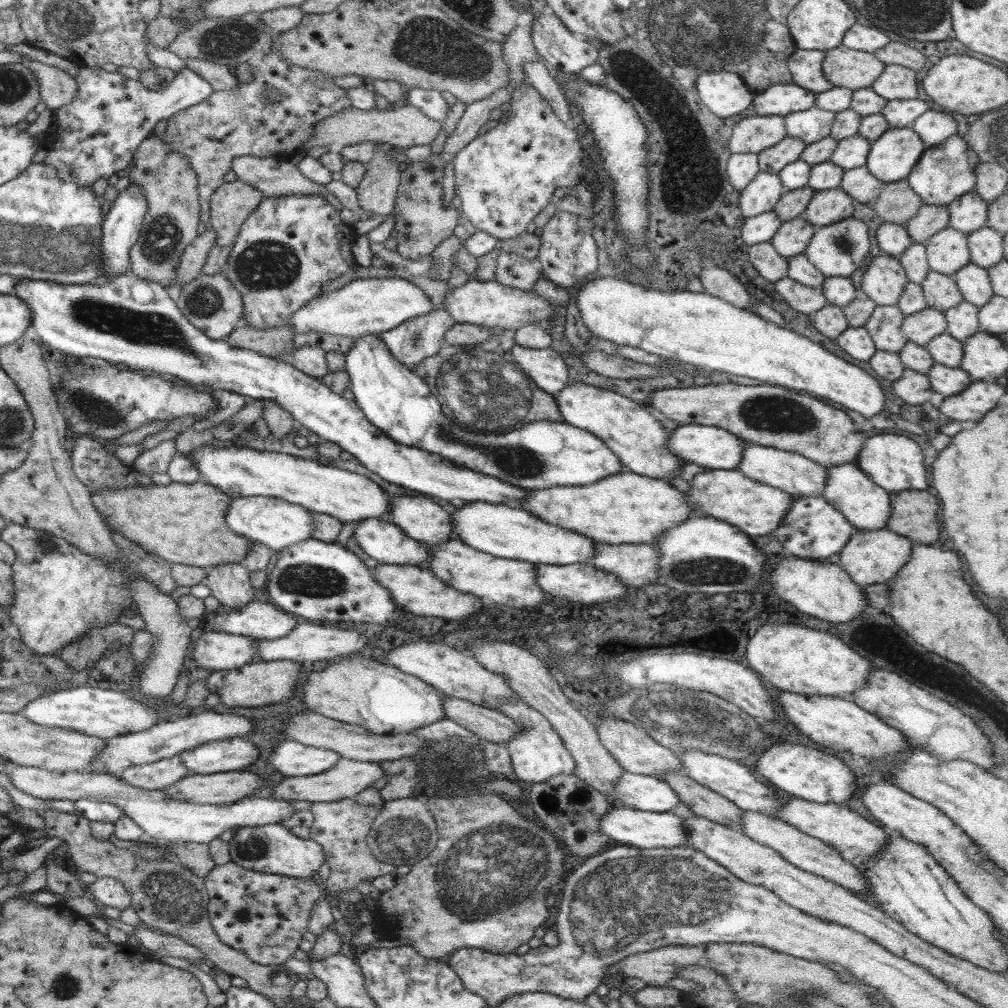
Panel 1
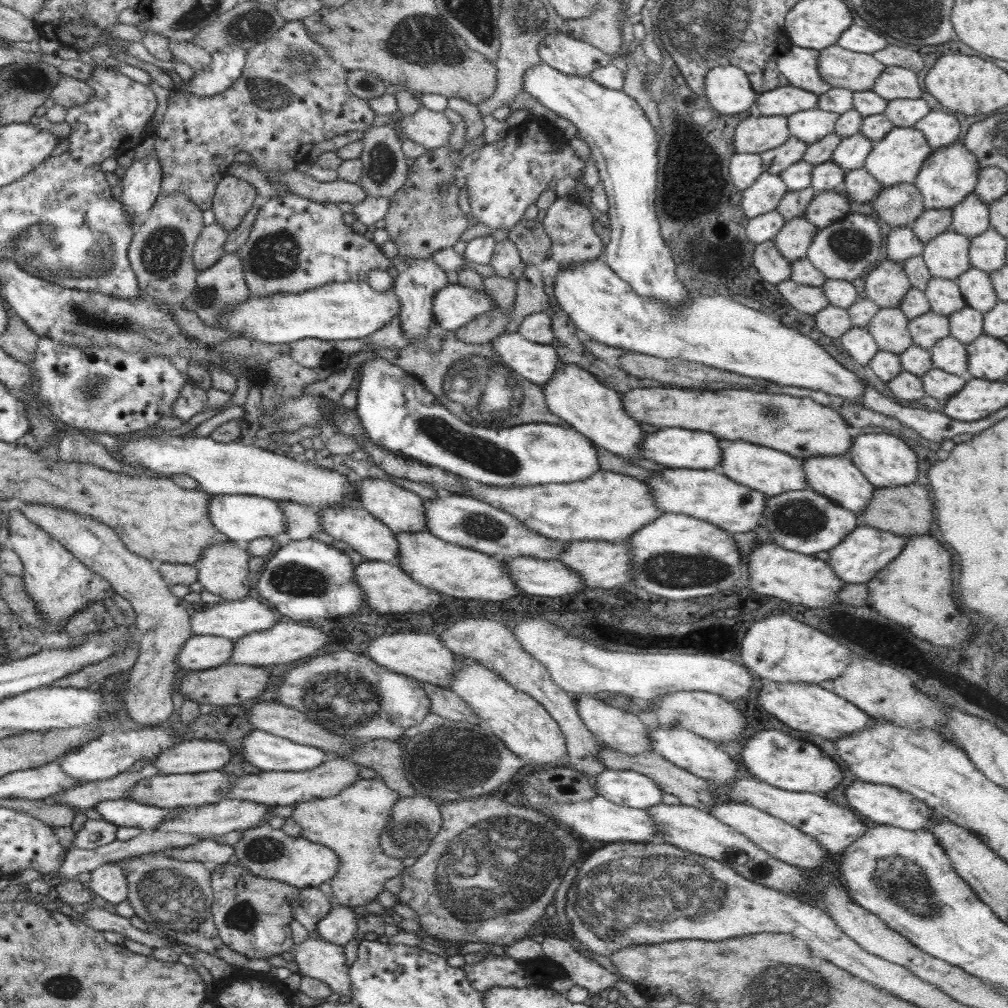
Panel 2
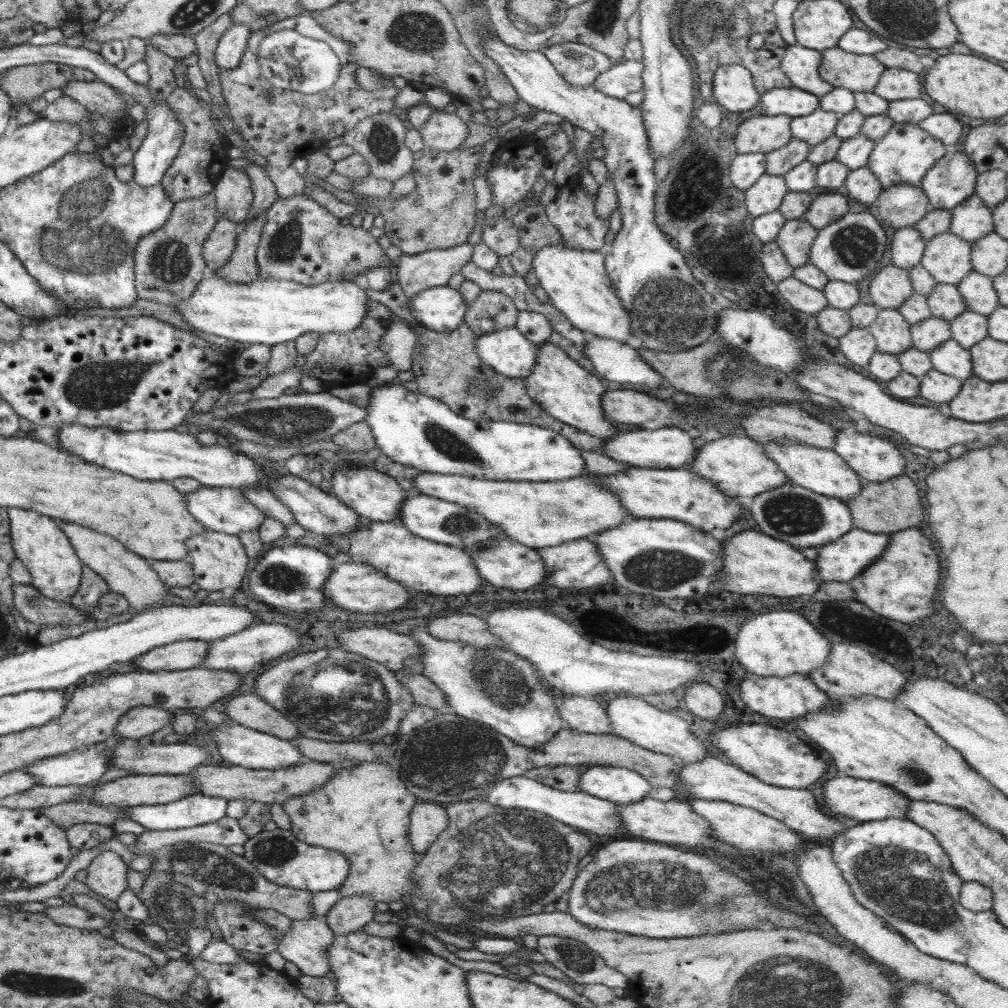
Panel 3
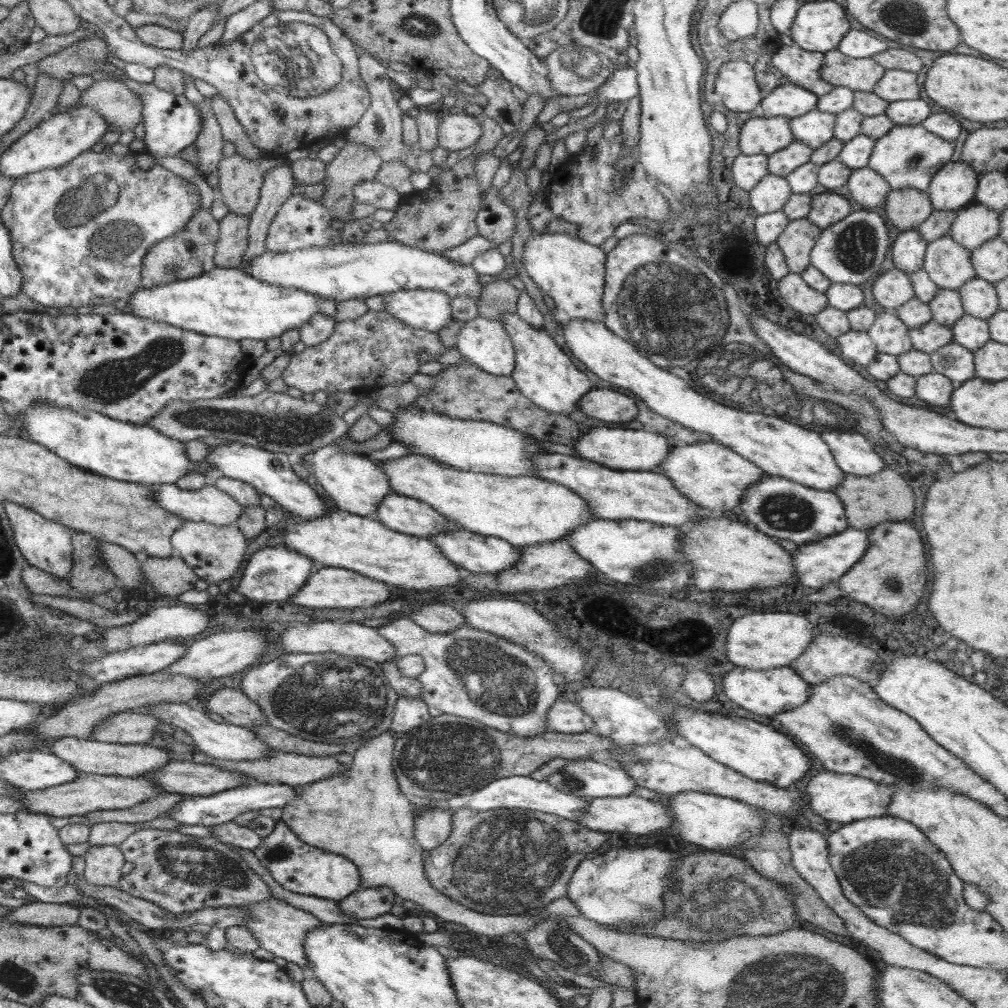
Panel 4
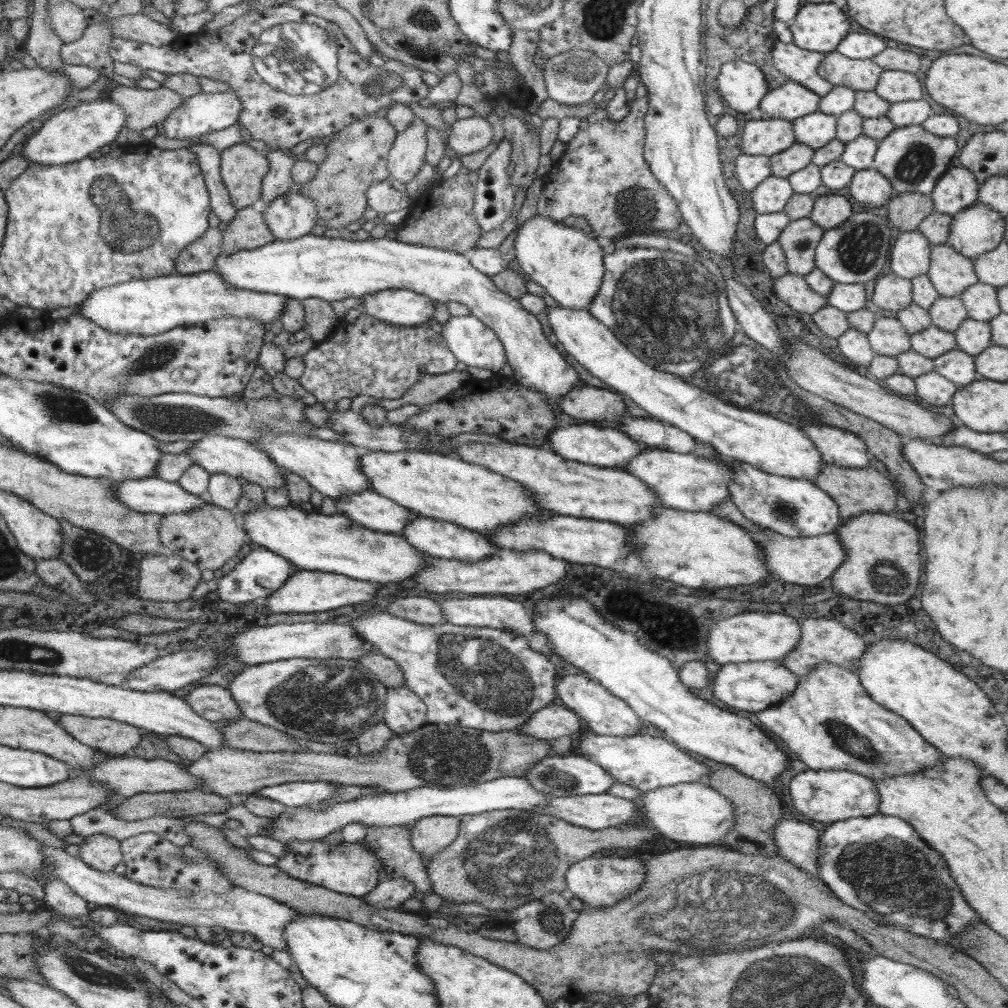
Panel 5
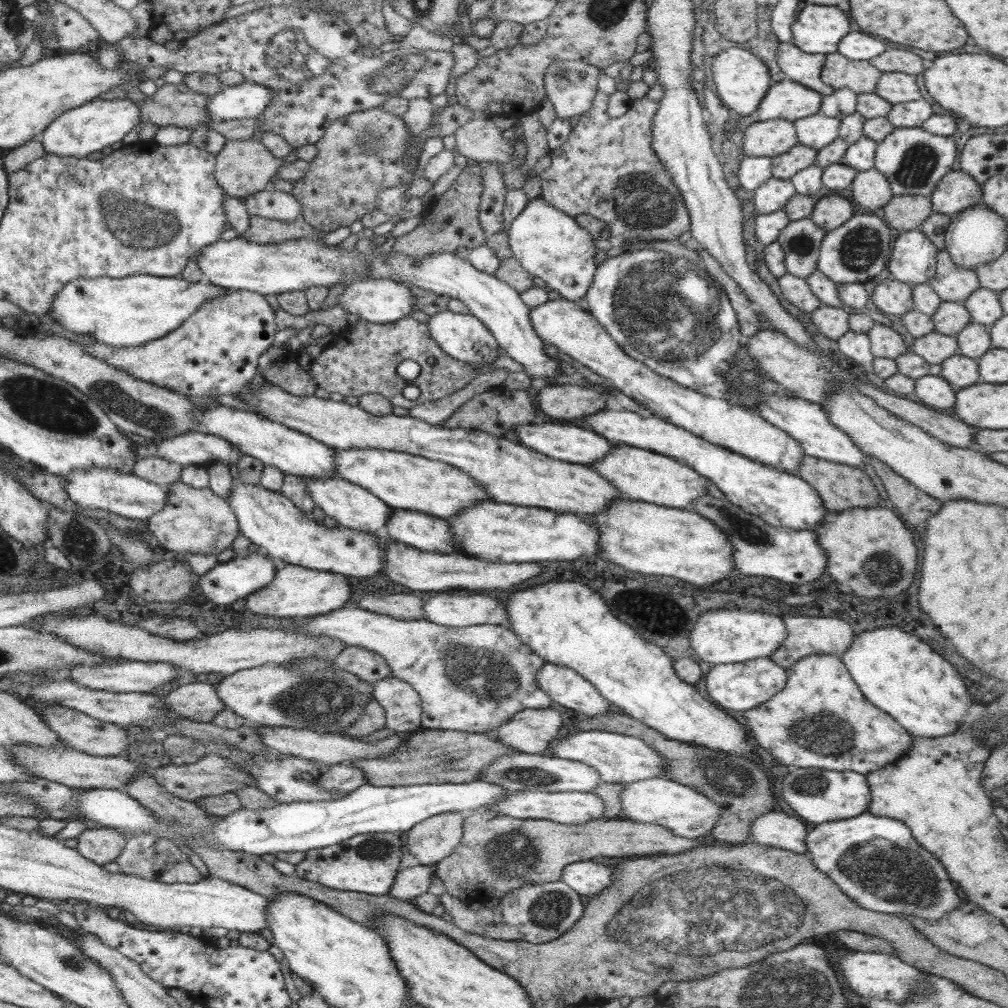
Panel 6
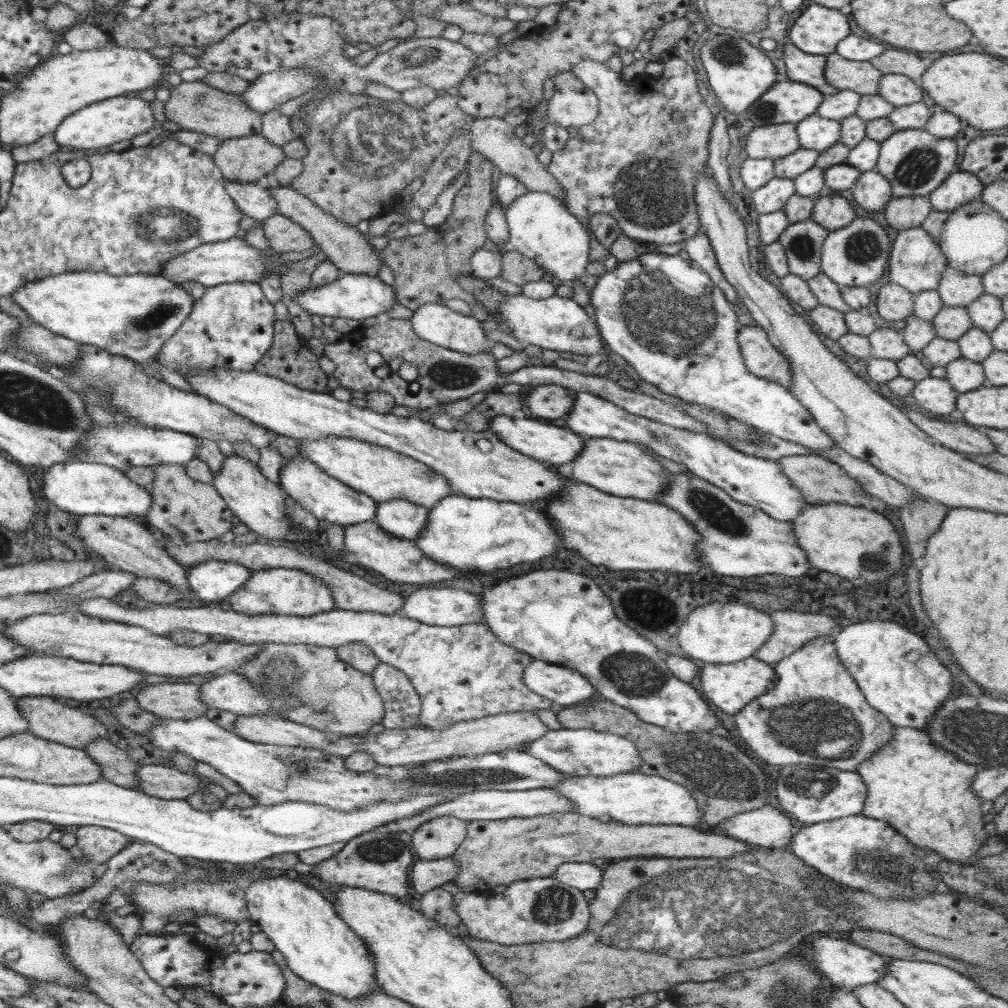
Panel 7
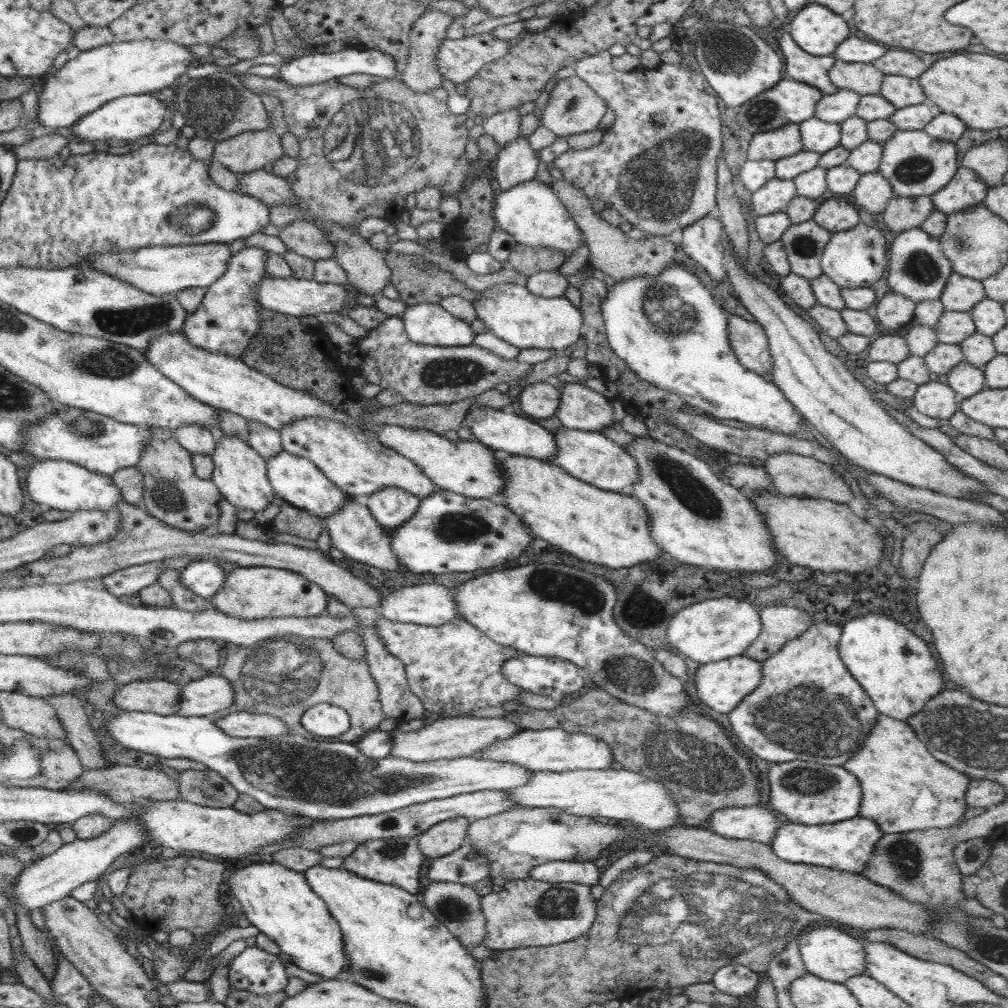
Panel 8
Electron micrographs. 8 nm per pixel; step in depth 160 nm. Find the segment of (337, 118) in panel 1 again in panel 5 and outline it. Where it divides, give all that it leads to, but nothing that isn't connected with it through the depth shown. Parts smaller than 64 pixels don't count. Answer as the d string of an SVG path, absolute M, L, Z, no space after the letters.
M480 115L457 119L454 123L448 125L444 140L458 154L472 154L472 152L481 151L493 142L493 128Z

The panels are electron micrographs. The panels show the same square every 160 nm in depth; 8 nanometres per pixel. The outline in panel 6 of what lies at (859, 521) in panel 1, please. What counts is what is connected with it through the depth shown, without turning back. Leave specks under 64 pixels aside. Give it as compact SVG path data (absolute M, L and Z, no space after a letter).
M566 299L549 300L530 309L530 324L543 340L558 348L560 352L572 357L596 374L603 376L620 392L635 400L647 414L661 418L674 426L696 436L742 454L754 462L762 463L772 469L783 470L800 477L799 467L805 455L801 446L777 426L765 421L752 409L732 404L726 399L712 398L695 390L677 385L669 378L650 370L648 366L629 357L616 341L593 318L588 311Z

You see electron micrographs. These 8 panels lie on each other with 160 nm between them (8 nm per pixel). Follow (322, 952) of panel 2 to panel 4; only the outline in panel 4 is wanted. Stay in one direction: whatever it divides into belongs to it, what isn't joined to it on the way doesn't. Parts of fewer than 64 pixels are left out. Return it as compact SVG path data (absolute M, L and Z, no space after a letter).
M269 898L260 902L252 902L243 906L236 906L247 912L244 925L259 942L259 945L272 952L273 956L284 958L287 962L297 964L304 968L307 966L307 958L304 954L303 942L310 931L321 925L321 922L309 912L304 912L278 898Z

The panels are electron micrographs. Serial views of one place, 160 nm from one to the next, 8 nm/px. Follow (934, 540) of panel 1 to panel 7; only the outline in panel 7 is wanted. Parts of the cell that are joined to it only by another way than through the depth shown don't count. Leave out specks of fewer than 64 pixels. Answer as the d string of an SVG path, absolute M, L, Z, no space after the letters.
M803 454L792 455L780 458L777 463L781 471L789 478L797 489L804 495L808 504L824 504L836 502L850 506L862 506L863 490L857 482L848 476L840 466L828 462L829 460L822 455Z

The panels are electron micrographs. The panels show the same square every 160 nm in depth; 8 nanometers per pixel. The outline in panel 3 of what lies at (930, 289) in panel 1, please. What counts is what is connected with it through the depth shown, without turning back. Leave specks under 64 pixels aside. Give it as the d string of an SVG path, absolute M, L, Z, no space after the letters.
M937 282L927 296L927 303L933 317L948 323L966 311L964 299L957 285L953 284Z

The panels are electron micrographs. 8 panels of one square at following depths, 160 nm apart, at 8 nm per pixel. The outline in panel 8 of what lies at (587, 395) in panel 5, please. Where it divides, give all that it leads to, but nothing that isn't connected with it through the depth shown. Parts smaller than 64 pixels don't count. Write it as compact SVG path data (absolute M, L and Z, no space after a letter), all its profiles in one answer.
M550 382L527 384L521 389L520 408L528 418L550 418L557 414L561 390Z

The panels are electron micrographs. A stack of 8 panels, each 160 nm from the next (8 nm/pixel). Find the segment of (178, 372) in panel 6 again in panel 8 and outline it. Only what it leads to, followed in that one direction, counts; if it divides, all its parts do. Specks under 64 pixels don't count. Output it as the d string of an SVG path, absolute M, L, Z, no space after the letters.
M255 247L244 248L230 259L224 274L206 288L198 310L187 316L181 331L188 342L212 352L241 358L253 336L260 330L258 311L261 304L257 301L255 286L264 277L266 260L268 251Z

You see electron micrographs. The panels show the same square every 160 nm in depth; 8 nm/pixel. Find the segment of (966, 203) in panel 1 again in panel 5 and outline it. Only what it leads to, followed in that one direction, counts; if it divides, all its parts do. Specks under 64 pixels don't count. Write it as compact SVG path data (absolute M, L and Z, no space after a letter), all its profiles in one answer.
M977 201L954 215L949 228L949 245L965 257L975 259L1005 241L1005 216Z

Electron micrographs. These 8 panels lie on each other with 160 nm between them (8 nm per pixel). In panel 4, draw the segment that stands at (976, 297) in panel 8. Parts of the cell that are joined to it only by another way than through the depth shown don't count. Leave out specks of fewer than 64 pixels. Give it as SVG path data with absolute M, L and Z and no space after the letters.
M949 236L928 242L922 269L939 288L955 291L976 277L971 252Z

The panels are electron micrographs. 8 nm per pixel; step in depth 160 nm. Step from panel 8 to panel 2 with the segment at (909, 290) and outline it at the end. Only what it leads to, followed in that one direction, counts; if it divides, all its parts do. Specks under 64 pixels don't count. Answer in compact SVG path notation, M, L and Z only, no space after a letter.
M911 226L893 227L886 238L887 258L901 263L913 256L921 255L925 244L916 237Z

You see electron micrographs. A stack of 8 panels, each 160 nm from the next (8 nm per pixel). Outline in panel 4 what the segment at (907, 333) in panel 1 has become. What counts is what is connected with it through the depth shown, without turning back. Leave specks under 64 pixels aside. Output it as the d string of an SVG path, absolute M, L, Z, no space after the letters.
M935 321L909 329L909 337L913 348L926 354L953 342L952 329Z

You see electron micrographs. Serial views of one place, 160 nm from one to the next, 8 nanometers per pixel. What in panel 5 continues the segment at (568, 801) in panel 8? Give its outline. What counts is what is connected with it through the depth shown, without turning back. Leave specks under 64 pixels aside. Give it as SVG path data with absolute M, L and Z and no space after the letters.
M684 782L641 793L641 814L652 822L666 840L688 844L714 845L722 843L725 834L734 826L734 805L716 790L702 782Z

